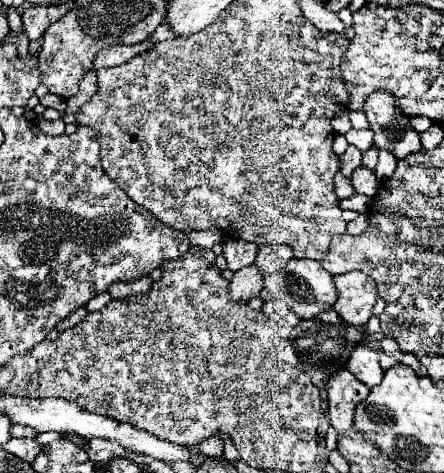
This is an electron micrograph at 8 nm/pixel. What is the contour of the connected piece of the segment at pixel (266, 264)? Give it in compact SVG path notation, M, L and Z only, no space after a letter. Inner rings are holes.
M262 245L254 263L258 269L262 269L264 275L270 275L280 271L292 257L294 253L288 245Z

